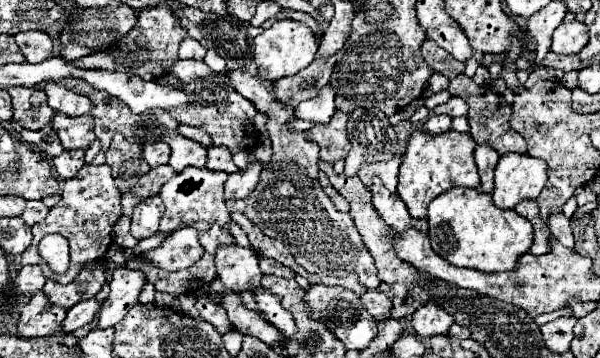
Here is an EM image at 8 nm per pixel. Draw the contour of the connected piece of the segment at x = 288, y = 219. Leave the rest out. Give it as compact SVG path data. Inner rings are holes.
M255 66L227 72L227 76L233 88L267 116L265 128L273 142L273 156L265 166L269 172L261 172L259 184L251 196L243 200L227 200L227 210L245 212L245 216L257 224L265 236L281 240L309 274L343 278L349 272L357 272L359 282L365 288L375 290L381 280L377 278L373 256L363 244L351 216L339 212L319 186L319 146L313 140L307 140L305 132L287 128L287 124L295 120L295 106L283 106L275 96L275 82L257 76Z

